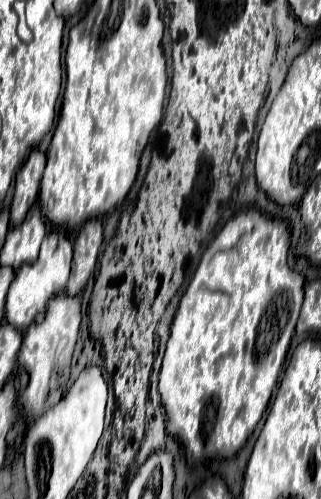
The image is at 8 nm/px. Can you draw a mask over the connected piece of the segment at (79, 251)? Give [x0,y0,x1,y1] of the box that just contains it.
[67,219,103,295]

